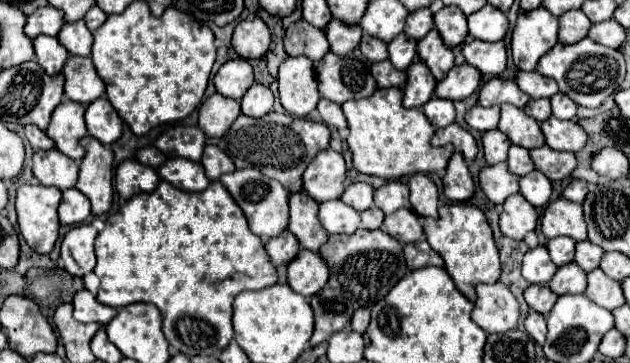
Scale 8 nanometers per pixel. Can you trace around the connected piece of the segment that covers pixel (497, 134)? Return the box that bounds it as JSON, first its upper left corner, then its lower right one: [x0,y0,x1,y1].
[483,130,511,164]

